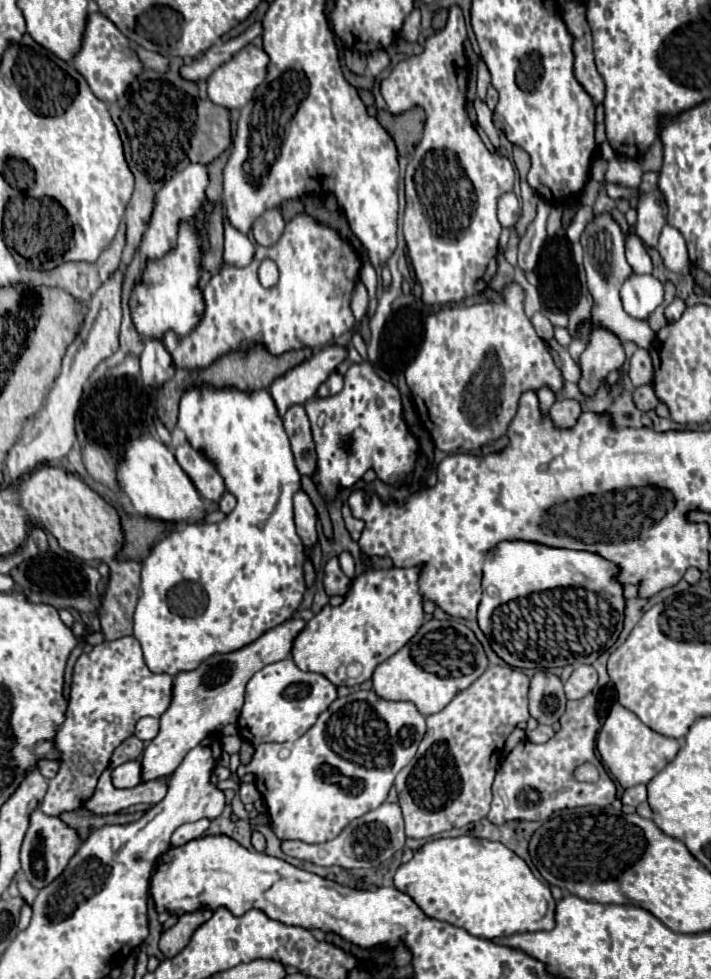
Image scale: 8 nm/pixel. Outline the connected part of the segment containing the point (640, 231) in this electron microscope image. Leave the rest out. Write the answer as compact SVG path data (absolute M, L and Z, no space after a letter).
M644 172L642 182L638 186L638 220L636 220L636 234L640 240L648 246L658 244L658 236L666 224L666 202L660 193L658 186L658 174L656 172Z

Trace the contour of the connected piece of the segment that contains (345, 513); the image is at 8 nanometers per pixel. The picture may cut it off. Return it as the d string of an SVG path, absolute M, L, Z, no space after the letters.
M347 503L343 504L342 516L347 530L353 540L358 541L362 530L364 529L364 522L360 519L356 519L352 516L350 508Z

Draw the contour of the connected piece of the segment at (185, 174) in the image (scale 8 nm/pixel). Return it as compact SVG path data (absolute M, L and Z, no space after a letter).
M194 164L194 166L186 166L186 170L174 174L174 178L170 178L170 182L166 182L154 200L154 210L148 222L148 228L142 236L142 244L140 250L142 254L148 254L148 258L156 260L160 256L164 256L170 248L174 248L176 244L176 234L178 234L178 222L180 220L190 220L202 206L204 202L204 192L208 186L208 172L204 164Z

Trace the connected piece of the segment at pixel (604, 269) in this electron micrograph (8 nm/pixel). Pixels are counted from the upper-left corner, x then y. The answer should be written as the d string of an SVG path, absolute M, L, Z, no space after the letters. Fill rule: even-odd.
M608 212L594 216L594 220L588 222L588 226L584 228L584 232L580 236L580 244L584 248L584 268L586 268L586 276L588 276L588 290L594 298L590 324L592 324L592 330L602 326L602 328L612 330L622 342L632 340L640 348L650 348L650 342L654 340L654 332L650 330L650 326L646 322L638 322L636 318L630 318L622 310L622 302L620 302L620 286L632 274L632 268L624 256L624 240L626 238L624 238L620 226Z

